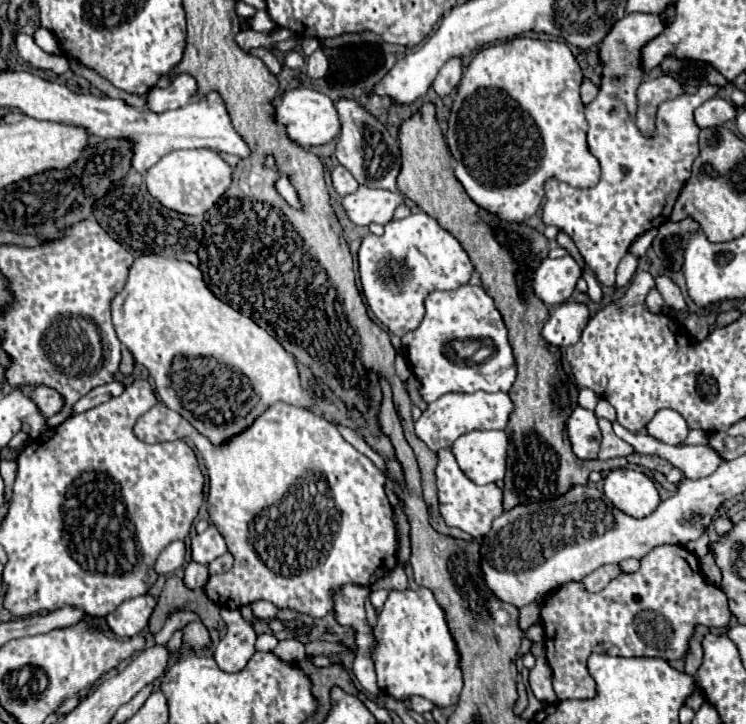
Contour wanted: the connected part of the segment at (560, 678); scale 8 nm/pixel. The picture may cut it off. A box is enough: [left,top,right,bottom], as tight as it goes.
[542,544,730,700]

